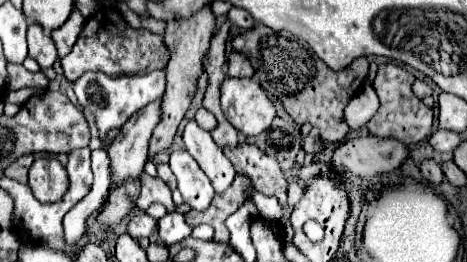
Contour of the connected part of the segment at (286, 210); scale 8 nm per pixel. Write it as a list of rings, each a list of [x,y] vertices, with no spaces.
[[[254,188],[248,190],[248,198],[252,198],[258,206],[258,212],[262,218],[266,220],[276,220],[278,224],[286,224],[290,220],[290,212],[294,210],[292,204],[280,204],[280,200],[276,196],[264,196],[260,192],[256,192]]]

